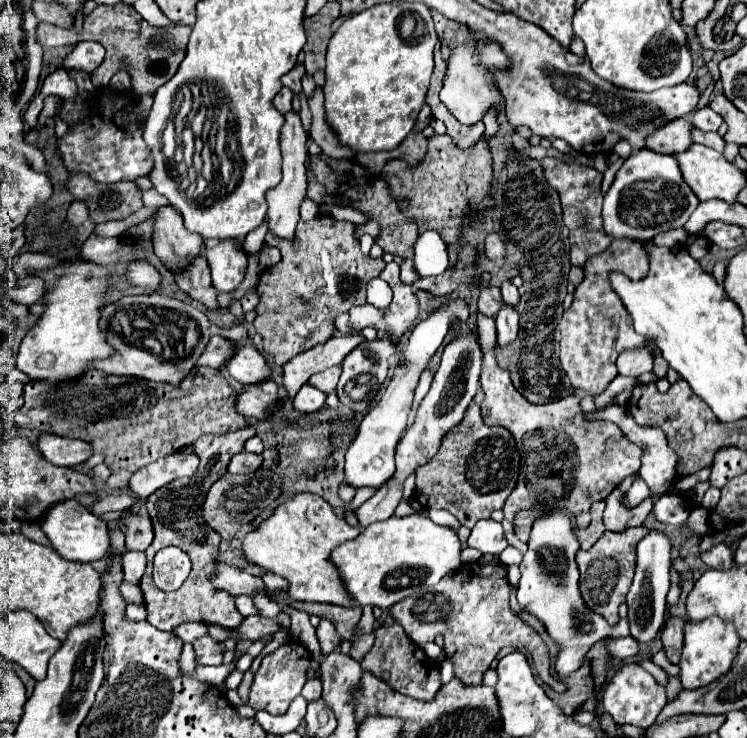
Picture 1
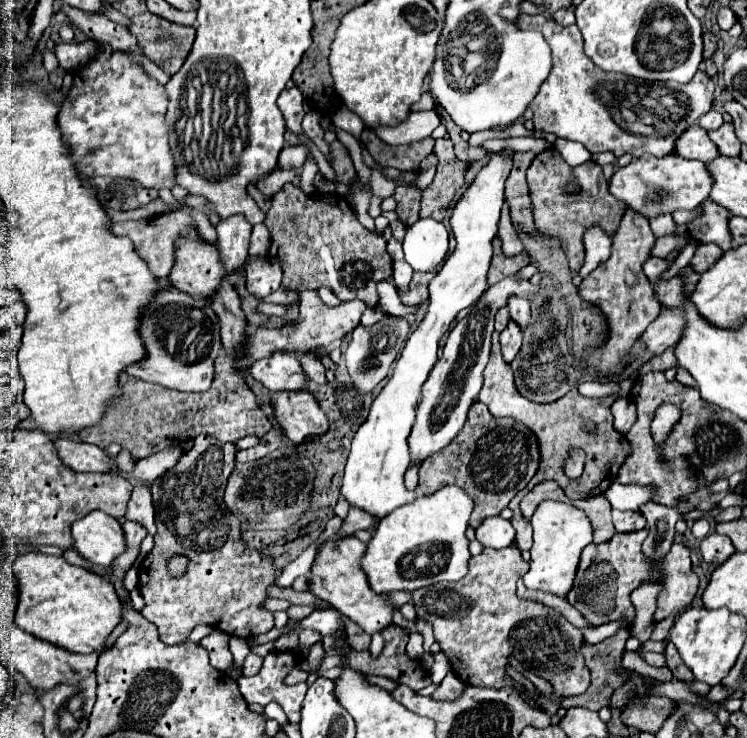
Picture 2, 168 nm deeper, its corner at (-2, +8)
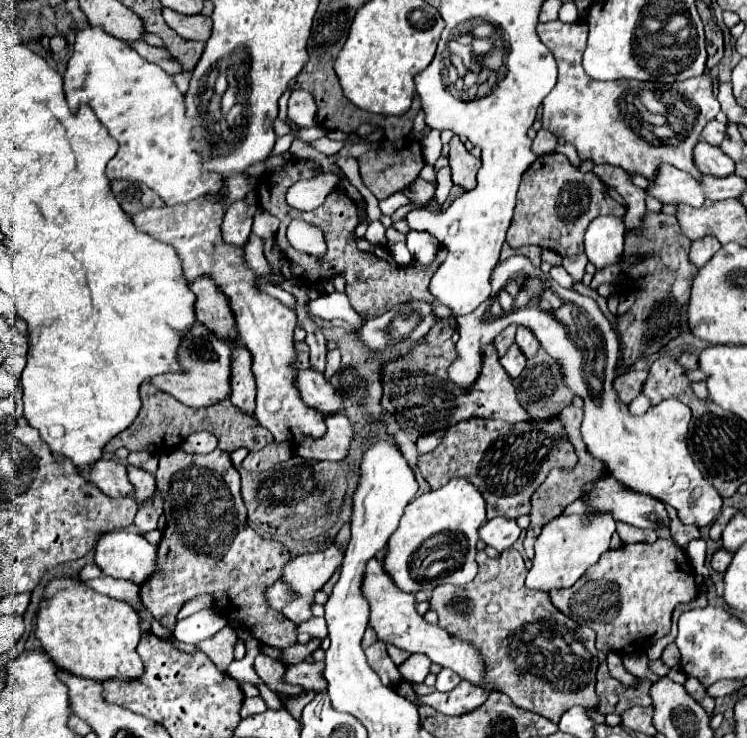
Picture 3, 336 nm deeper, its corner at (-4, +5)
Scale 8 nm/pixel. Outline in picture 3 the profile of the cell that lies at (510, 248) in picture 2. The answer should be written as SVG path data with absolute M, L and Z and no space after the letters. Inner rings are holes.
M548 153L540 155L522 175L516 209L506 241L512 249L524 245L538 245L552 249L562 257L574 257L584 251L582 247L584 231L594 217L600 215L622 217L624 213L626 213L624 205L616 203L606 193L606 185L600 181L598 175L582 173L568 161L566 155Z

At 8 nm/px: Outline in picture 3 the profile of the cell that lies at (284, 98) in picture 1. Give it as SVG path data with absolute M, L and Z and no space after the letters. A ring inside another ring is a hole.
M292 91L288 99L288 117L298 125L298 127L312 127L314 125L314 115L316 115L316 103L308 91Z

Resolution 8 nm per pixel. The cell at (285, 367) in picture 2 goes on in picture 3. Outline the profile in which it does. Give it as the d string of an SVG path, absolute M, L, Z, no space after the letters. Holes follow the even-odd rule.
M298 369L294 377L294 385L300 393L300 399L314 407L320 413L336 413L342 409L340 395L334 387L324 379L322 373L312 369Z

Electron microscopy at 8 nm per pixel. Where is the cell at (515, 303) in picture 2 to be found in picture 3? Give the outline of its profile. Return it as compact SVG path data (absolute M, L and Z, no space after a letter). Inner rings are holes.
M518 327L518 331L516 331L516 343L518 343L518 347L522 349L522 353L526 355L526 357L532 357L534 353L536 353L536 349L538 349L538 339L536 339L536 335L528 329L528 327Z

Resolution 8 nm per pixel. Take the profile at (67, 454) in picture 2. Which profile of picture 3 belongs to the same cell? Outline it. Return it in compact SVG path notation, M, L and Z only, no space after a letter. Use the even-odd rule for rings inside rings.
M98 459L98 463L90 465L86 475L98 489L102 489L110 497L132 495L132 485L126 477L126 467L114 459Z

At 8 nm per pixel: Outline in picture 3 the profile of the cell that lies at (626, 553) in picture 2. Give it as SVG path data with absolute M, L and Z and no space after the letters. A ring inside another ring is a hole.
M666 539L606 551L572 587L550 591L556 609L596 631L596 649L622 651L628 647L628 654L664 637L670 631L674 607L694 597L698 597L698 583L686 551Z

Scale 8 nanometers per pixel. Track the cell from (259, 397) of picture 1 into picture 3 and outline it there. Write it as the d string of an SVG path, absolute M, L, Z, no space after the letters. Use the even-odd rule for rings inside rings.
M330 413L324 415L326 433L318 439L306 437L296 447L296 455L304 459L324 459L324 461L340 461L346 457L350 439L352 439L352 427L344 413Z

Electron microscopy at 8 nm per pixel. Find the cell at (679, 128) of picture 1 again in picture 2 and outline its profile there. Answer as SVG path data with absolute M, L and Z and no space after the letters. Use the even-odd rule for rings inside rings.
M692 126L688 128L676 142L676 152L678 156L682 158L688 158L688 160L700 160L704 164L708 164L710 160L718 158L720 152L716 148L714 142L710 142L708 138L708 132L700 126Z

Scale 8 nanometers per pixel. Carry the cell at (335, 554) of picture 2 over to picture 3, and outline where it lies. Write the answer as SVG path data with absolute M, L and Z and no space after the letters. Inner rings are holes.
M370 559L366 563L366 571L364 571L364 579L362 579L362 589L360 591L366 597L366 601L370 603L368 625L376 631L380 641L396 645L396 647L400 647L404 651L410 651L410 653L426 653L430 657L430 661L434 661L434 663L438 663L442 667L452 669L462 679L468 679L470 683L480 685L484 689L490 689L490 685L482 677L484 675L484 661L480 659L476 649L468 641L452 639L438 625L428 625L422 619L422 615L416 613L416 599L414 599L414 595L408 595L408 593L400 591L384 575L384 569L380 567L378 559Z

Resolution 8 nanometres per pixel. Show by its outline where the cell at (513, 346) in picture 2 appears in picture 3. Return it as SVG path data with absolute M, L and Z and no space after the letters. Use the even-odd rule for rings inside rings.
M512 343L512 347L506 351L506 355L500 357L500 363L502 363L502 367L506 369L506 373L508 373L512 379L516 379L516 377L520 375L520 371L526 367L526 357L522 355L520 347L518 347L516 343Z

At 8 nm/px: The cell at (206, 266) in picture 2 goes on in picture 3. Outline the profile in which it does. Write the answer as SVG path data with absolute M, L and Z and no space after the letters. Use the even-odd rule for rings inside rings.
M200 275L198 279L190 281L188 287L196 295L196 303L194 303L196 319L206 327L210 327L212 333L224 339L234 339L236 337L234 313L230 309L226 295L222 295L214 279L210 275Z

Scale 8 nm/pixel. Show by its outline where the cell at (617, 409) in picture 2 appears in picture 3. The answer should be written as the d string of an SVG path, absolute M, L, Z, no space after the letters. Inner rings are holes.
M640 395L640 397L636 397L630 405L628 405L628 411L630 411L630 415L644 415L646 411L650 409L650 403L648 403L648 399L644 397L644 395Z

